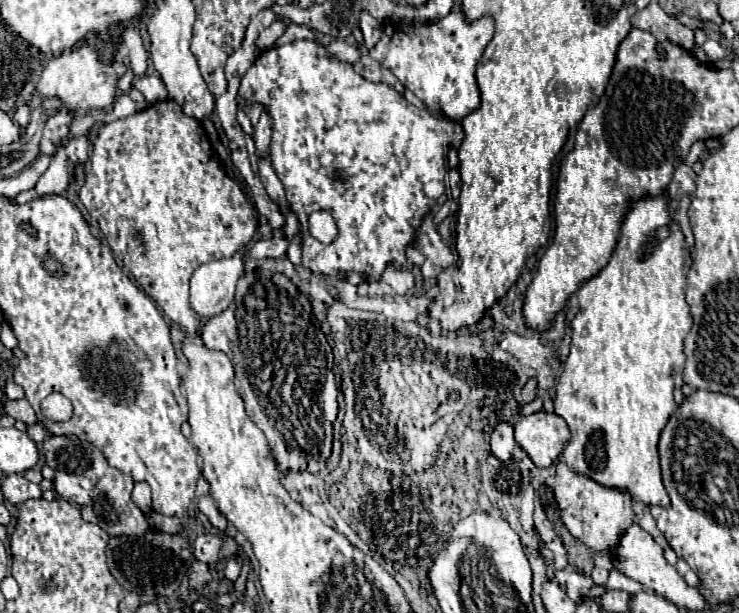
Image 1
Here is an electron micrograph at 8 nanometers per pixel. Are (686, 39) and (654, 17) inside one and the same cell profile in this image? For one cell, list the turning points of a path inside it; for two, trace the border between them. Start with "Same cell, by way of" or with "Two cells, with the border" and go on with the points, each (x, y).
Same cell, by way of (669, 31)

